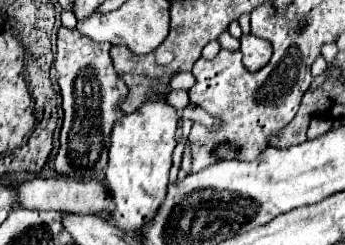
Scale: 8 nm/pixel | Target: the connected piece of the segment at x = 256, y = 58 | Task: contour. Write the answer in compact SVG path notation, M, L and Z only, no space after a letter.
M242 35L240 37L240 53L244 55L244 65L250 71L262 69L272 57L272 45L260 37L254 35Z

